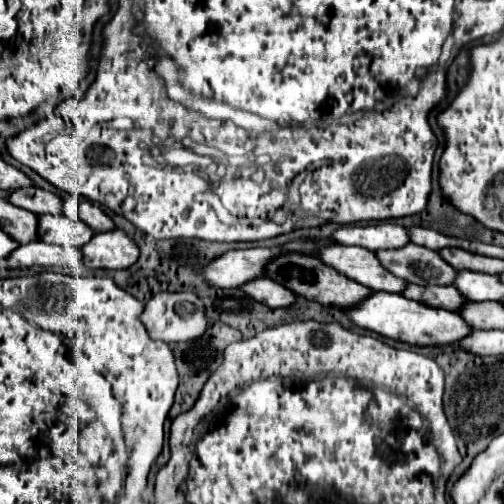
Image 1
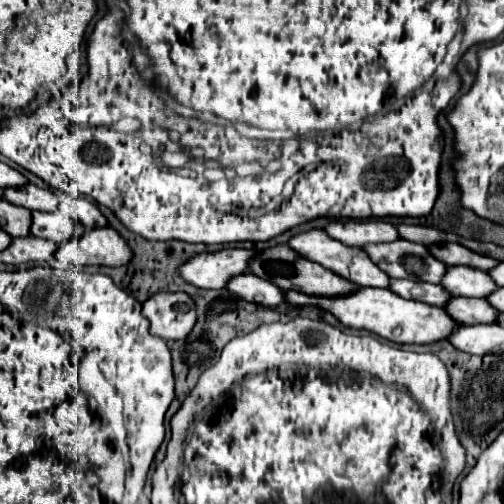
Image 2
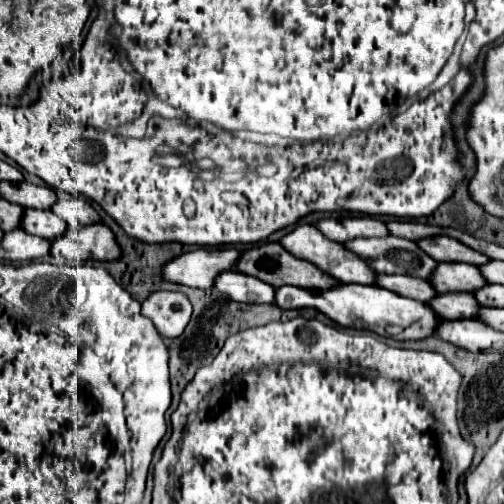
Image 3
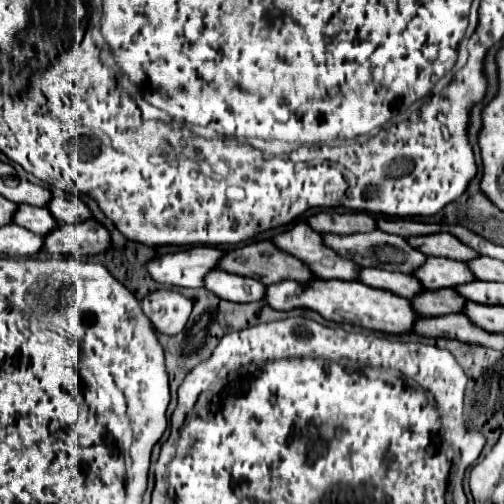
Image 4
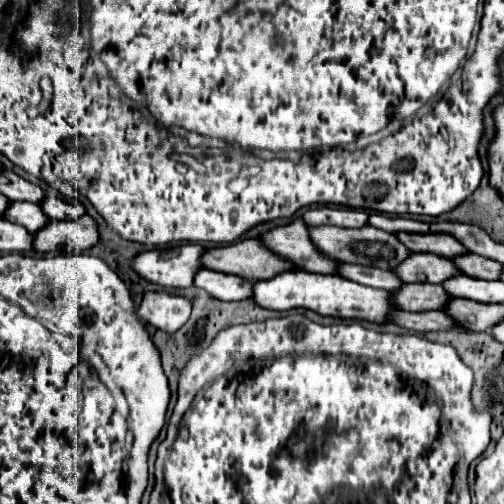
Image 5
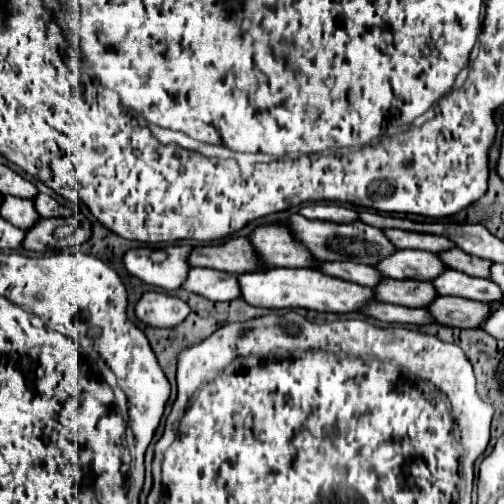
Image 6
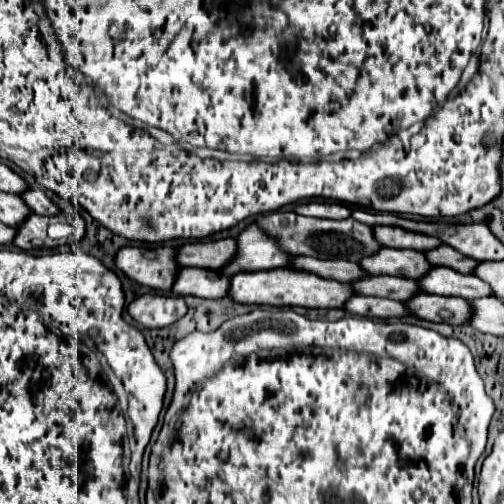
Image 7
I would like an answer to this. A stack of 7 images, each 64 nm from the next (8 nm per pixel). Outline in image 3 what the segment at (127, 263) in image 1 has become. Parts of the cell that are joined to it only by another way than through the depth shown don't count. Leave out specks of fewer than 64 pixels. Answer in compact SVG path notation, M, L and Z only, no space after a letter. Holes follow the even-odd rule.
M90 224L80 230L68 228L68 232L52 242L50 254L58 260L72 262L112 262L122 256L114 232L106 224Z

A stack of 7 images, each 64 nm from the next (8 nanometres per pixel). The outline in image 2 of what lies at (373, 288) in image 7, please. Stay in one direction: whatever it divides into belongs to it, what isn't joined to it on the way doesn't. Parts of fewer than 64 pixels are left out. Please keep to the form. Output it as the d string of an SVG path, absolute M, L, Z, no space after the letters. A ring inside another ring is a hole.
M452 298L446 304L448 314L460 324L496 324L500 310L490 306L488 300L468 300L468 298Z

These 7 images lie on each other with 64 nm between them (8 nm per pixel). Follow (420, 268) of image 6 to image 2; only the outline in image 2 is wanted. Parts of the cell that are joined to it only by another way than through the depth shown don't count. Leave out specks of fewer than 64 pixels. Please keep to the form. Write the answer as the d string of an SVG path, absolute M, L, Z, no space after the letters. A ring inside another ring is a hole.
M448 268L442 280L442 288L448 288L454 296L464 298L486 298L496 292L496 282L492 282L488 272L476 268Z

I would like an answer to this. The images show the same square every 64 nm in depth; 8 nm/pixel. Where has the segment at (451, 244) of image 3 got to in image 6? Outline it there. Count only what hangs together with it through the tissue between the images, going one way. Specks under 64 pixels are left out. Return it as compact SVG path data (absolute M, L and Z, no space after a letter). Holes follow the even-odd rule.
M384 230L386 236L398 246L398 248L412 248L412 250L430 250L434 254L446 252L456 248L456 244L446 236L436 234L418 234L418 232L406 232L406 230Z

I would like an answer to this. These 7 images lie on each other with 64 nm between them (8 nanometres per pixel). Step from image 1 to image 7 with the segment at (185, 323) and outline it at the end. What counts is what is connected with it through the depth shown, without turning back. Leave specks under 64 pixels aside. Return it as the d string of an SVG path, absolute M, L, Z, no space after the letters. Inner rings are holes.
M144 294L128 306L128 312L146 328L164 328L180 320L188 312L188 306L180 296Z

